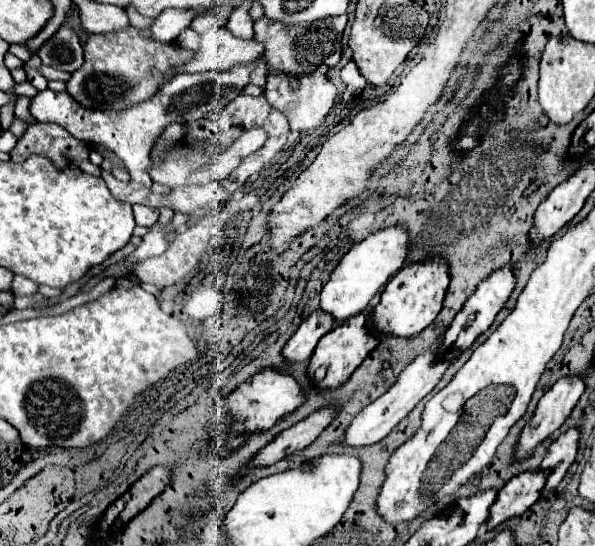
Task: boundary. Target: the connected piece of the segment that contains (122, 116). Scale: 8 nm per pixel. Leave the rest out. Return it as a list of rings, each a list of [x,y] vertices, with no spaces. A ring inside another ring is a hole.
[[[256,61],[252,63],[240,63],[238,67],[230,67],[224,73],[222,71],[204,71],[204,73],[178,73],[174,75],[164,87],[150,99],[140,101],[128,109],[120,111],[96,111],[82,107],[68,91],[40,91],[30,101],[30,115],[40,123],[56,123],[62,125],[72,137],[82,139],[86,143],[100,143],[112,149],[128,167],[132,181],[144,185],[150,189],[152,179],[148,175],[150,167],[150,149],[152,143],[166,125],[174,121],[192,123],[200,117],[204,117],[210,111],[216,111],[230,103],[230,99],[238,97],[244,89],[244,85],[250,81],[250,73],[256,69]]]

